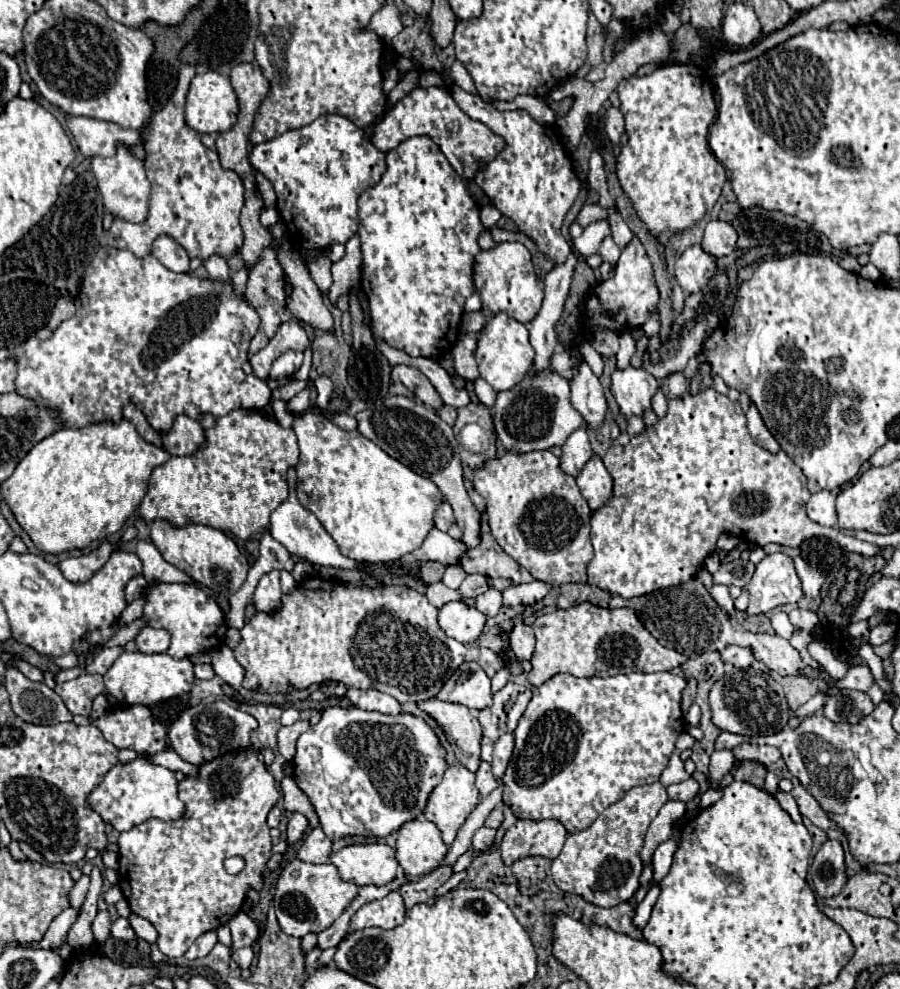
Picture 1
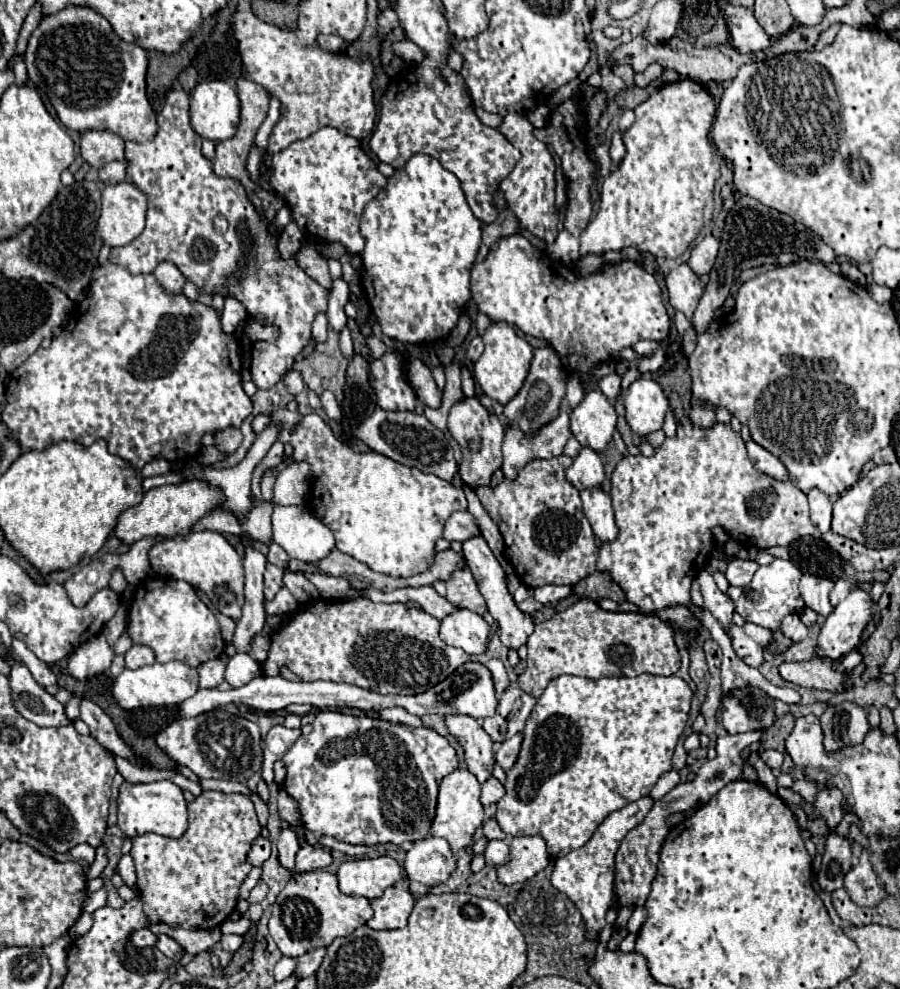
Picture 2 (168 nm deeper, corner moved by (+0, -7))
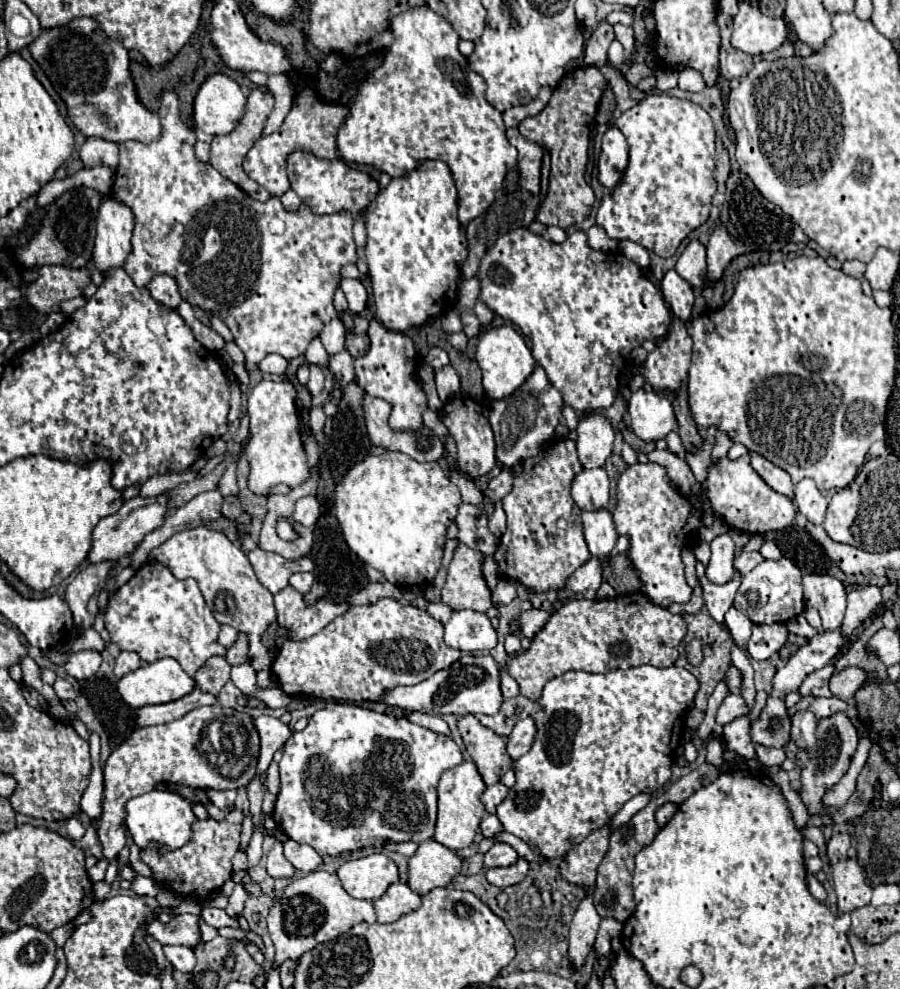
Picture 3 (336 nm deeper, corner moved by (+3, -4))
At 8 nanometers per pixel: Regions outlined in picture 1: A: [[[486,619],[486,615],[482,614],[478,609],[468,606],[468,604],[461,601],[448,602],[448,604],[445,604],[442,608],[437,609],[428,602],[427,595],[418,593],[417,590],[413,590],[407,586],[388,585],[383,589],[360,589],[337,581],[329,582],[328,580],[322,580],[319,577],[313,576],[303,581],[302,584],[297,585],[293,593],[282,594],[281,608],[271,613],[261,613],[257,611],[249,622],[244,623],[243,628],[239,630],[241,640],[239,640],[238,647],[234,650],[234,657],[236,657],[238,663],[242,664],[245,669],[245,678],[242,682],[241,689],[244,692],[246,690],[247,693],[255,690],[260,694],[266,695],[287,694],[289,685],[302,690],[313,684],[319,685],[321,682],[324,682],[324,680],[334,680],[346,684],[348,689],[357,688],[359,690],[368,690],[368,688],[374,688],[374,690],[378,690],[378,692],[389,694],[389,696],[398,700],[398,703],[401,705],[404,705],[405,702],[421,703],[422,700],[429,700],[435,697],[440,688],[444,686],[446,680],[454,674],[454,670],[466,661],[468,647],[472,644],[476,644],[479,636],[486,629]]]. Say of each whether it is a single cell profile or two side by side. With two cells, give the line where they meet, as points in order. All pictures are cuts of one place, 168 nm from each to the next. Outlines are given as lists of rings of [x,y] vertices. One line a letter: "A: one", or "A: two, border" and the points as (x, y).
A: two, border (439, 609), (437, 613), (439, 627), (450, 637), (468, 646)

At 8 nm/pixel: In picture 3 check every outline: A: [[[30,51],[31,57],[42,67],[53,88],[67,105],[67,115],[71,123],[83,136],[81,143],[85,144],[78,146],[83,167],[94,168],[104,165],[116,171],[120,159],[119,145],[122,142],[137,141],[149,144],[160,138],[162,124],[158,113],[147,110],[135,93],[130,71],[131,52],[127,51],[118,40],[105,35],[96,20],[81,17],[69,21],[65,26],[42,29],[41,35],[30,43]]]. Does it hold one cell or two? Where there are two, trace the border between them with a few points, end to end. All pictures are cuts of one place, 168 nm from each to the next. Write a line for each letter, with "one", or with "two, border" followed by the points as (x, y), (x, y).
A: two, border (83, 138), (86, 136), (102, 137), (114, 141), (118, 145)

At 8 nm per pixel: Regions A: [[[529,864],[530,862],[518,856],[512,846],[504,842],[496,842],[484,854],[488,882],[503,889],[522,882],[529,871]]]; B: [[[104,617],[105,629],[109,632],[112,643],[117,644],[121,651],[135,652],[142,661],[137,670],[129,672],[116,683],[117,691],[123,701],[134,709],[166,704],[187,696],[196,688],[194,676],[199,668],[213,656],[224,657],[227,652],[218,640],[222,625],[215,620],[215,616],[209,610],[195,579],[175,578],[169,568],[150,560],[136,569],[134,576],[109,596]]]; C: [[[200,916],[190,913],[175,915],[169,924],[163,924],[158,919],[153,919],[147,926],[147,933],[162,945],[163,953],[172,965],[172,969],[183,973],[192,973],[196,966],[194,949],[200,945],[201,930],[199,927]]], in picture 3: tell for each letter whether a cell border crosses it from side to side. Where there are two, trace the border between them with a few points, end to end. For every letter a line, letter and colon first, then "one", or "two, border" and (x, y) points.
A: two, border (520, 857), (510, 865), (494, 866), (486, 869)
B: two, border (142, 663), (152, 662), (162, 657), (172, 657), (193, 678)
C: two, border (164, 945), (186, 945), (193, 949)

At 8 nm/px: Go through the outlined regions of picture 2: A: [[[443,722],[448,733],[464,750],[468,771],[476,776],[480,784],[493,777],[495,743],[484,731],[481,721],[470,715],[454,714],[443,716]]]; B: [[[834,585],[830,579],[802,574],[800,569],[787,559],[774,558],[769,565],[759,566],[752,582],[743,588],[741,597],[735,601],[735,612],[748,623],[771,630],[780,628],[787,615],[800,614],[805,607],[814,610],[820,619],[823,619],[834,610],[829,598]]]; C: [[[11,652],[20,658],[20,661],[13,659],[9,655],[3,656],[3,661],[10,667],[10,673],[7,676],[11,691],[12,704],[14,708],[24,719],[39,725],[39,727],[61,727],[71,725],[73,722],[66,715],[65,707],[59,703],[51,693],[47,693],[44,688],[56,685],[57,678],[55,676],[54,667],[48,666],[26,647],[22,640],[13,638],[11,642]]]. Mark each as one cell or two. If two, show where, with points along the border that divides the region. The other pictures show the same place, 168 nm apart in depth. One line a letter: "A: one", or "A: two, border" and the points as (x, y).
A: one
B: two, border (803, 574), (799, 580), (798, 591), (805, 606)
C: two, border (21, 660), (33, 678), (43, 688)

